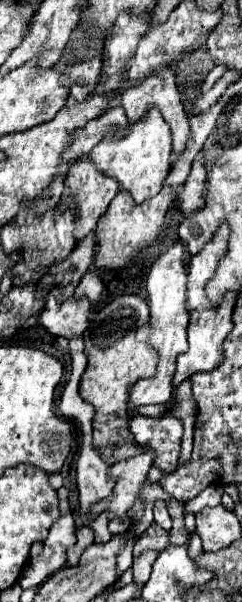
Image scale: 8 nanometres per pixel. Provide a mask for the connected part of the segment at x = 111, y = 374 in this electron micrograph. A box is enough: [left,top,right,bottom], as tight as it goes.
[80,296,158,464]

